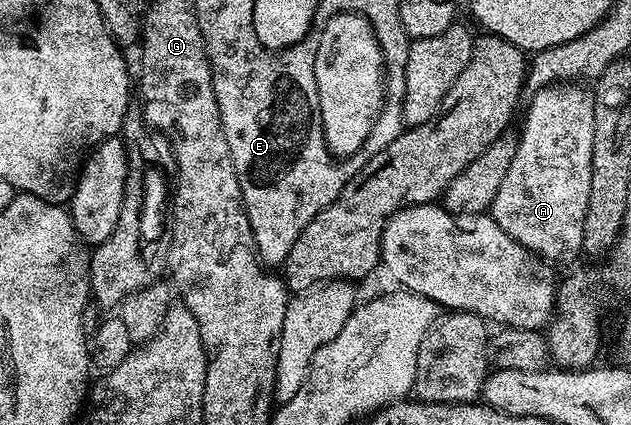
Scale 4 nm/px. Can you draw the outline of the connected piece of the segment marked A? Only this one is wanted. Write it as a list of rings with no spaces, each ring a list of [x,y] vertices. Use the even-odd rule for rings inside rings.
[[[559,82],[533,93],[526,121],[518,136],[518,149],[512,158],[512,166],[508,166],[508,174],[504,174],[504,182],[500,182],[500,190],[496,190],[494,203],[488,209],[504,234],[550,262],[566,260],[582,252],[584,222],[590,212],[588,190],[592,190],[594,97],[582,88],[585,87],[578,82]]]

